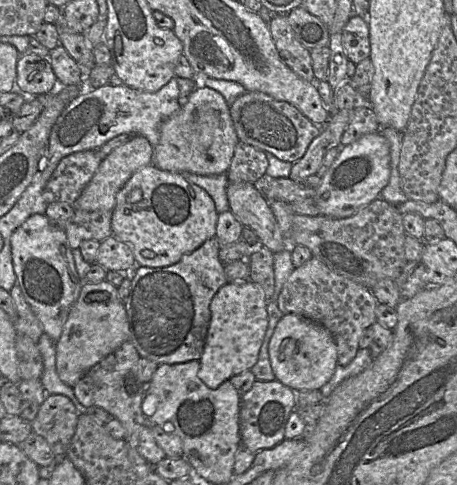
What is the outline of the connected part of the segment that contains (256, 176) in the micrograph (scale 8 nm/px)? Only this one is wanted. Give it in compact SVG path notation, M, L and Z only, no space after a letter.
M238 141L226 175L229 181L255 184L266 174L268 165L266 152Z

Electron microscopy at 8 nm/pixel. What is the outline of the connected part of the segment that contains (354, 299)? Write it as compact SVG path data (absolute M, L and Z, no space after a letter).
M315 257L293 270L283 285L276 302L283 315L295 314L327 328L334 337L337 347L337 364L340 366L347 366L354 359L359 350L359 340L363 332L377 321L375 309L378 302L371 290L334 273Z

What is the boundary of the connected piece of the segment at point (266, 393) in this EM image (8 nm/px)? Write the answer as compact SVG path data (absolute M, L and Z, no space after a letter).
M255 380L252 388L240 399L241 447L252 453L270 449L285 438L285 428L289 416L297 407L297 393L279 380Z

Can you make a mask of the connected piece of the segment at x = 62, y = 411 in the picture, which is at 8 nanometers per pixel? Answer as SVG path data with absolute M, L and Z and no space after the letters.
M47 395L36 417L30 422L33 432L42 436L57 457L66 456L80 413L65 395Z

